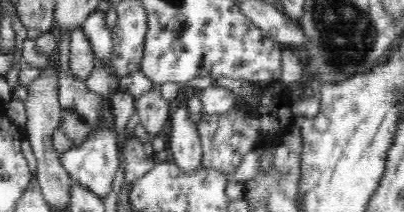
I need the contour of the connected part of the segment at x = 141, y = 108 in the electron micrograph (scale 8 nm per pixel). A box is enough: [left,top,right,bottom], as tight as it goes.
[135,86,171,138]

